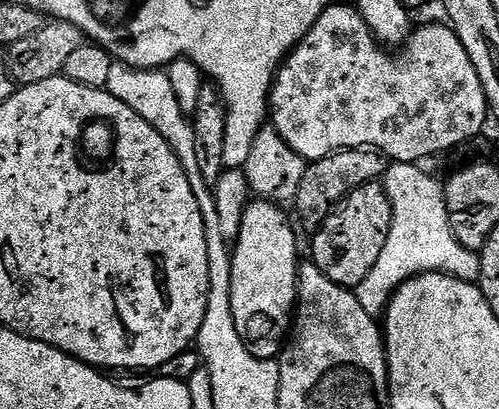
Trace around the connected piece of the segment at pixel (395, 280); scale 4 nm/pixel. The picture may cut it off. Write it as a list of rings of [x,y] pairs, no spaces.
[[[399,161],[387,168],[384,184],[388,191],[388,199],[392,203],[392,227],[388,231],[388,243],[384,243],[384,251],[380,251],[380,259],[376,259],[376,267],[364,275],[364,279],[356,287],[360,307],[378,319],[385,314],[391,297],[405,281],[411,281],[421,273],[447,273],[456,279],[477,282],[482,276],[482,258],[477,252],[464,247],[456,239],[452,231],[452,223],[448,219],[446,206],[446,190],[441,180],[437,181],[430,173],[422,170],[423,166],[409,161]]]

